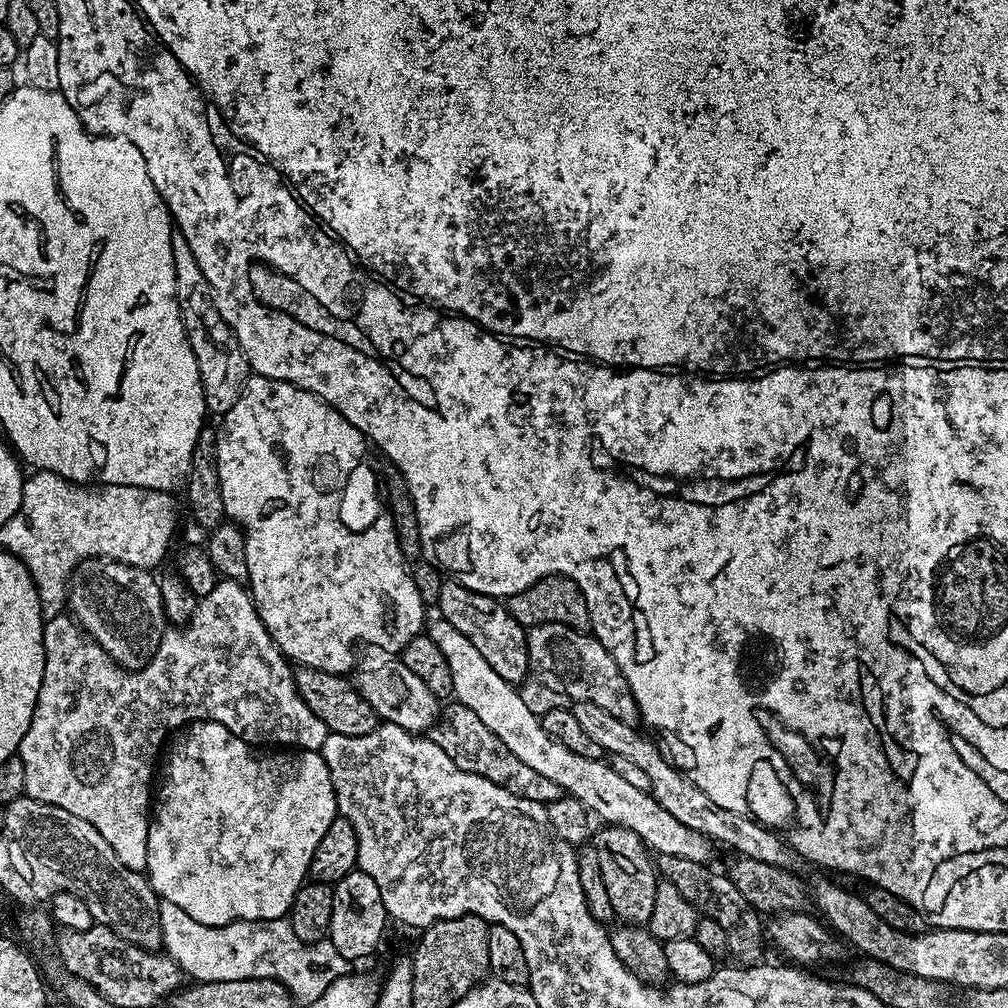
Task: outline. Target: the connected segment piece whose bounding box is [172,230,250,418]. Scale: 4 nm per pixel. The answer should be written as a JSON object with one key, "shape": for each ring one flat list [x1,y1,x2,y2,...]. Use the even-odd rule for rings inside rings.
{"shape":[[179,231,172,233,172,253,174,254,174,274,176,275,176,297,180,303,180,316,184,320,184,329,188,335,190,346,194,350,194,358,198,362,198,374,202,378,204,406,216,418,222,418,238,402,244,384,250,375,248,360,244,351,238,346,238,338,230,330,230,326,218,314,212,288,206,282,206,274,198,270,198,262,194,262,194,254,190,254,190,246]]}

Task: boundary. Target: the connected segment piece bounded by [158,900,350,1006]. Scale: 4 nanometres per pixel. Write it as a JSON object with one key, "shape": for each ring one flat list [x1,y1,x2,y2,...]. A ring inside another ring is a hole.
{"shape":[[160,900,160,938,162,948,167,955,175,960,181,973,196,982,209,984,210,982,230,982,231,980,277,980,286,986,293,1001,297,1005,307,1006,329,988,340,976,347,976,350,972,350,962,334,950,331,940,325,938,307,944,294,934,292,921,288,918,279,920,235,920,232,924,211,928,202,926,202,922,194,922,186,910,174,906,174,902]]}

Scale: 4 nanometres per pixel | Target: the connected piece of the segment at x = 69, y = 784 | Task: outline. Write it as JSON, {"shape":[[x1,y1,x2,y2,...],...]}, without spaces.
{"shape":[[217,579,214,590,210,590,210,594,206,594,197,603,194,614,188,619,187,624,165,627,160,639,160,648,164,650,155,652,152,659,143,668,129,670,114,663,102,650,102,646,98,646,96,641,87,635,84,629,72,619,71,615,61,614,45,620,42,686,38,690,38,702,34,706,34,718,22,738,18,753,20,761,26,766,24,795,43,804,58,806,62,810,74,814,74,818,82,818,86,822,90,822,90,826,94,826,94,830,98,830,98,834,102,834,102,838,106,838,106,842,110,842,110,850,114,850,114,854,118,854,118,862,122,862,122,866,138,873,143,873,148,867,146,842,148,841,148,826,150,823,150,805,154,800,154,772,152,776,152,767,156,764,156,755,159,754,160,747,162,747,162,752,166,741,169,739,168,731,171,728,180,730,197,720,213,720,222,726,226,726,226,730,230,730,250,746,261,746,260,744,295,746,297,749,306,752,319,752,329,733,326,722,322,722,322,718,318,718,318,714,314,714,314,710,310,710,310,706,306,706,306,702,302,702,302,698,296,689,296,678,289,661,284,653,272,643,272,635,266,630,262,618,256,613,256,606,252,603,251,595,241,581]]}

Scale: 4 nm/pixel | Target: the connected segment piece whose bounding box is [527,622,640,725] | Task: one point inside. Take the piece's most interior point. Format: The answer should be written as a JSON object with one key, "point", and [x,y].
{"point":[575,663]}

